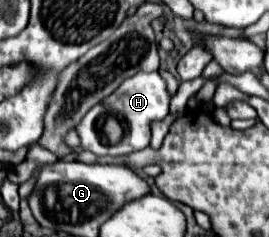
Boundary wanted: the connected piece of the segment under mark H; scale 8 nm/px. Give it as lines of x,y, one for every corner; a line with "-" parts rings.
137,72
135,76
127,78
111,96
95,104
75,126
81,138
81,148
93,152
95,156
125,156
147,148
151,140
149,124
153,120
163,120
169,114
169,100
171,94
159,72

